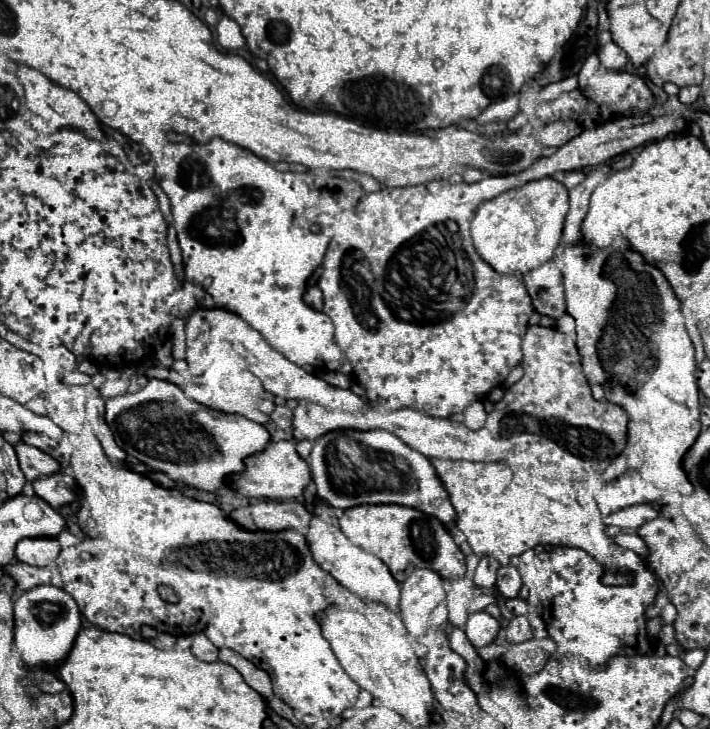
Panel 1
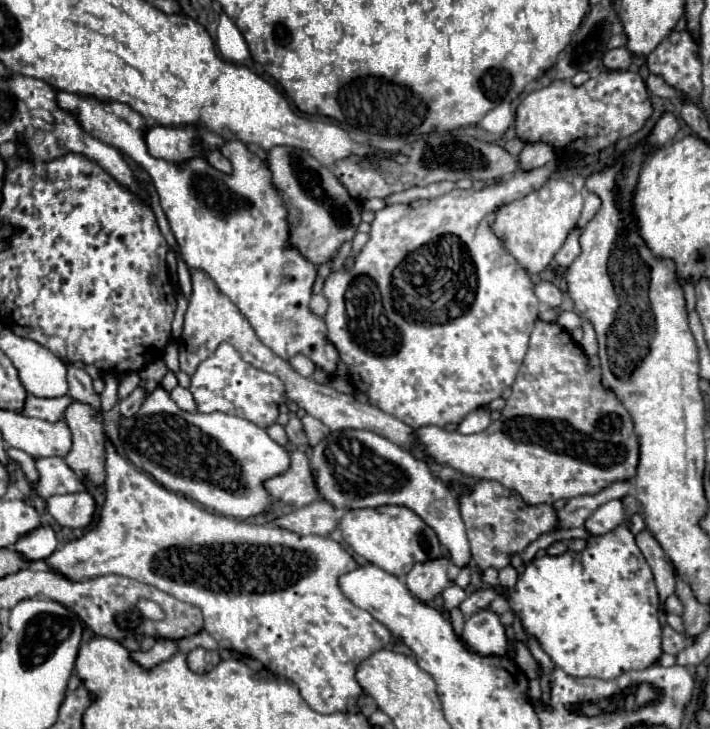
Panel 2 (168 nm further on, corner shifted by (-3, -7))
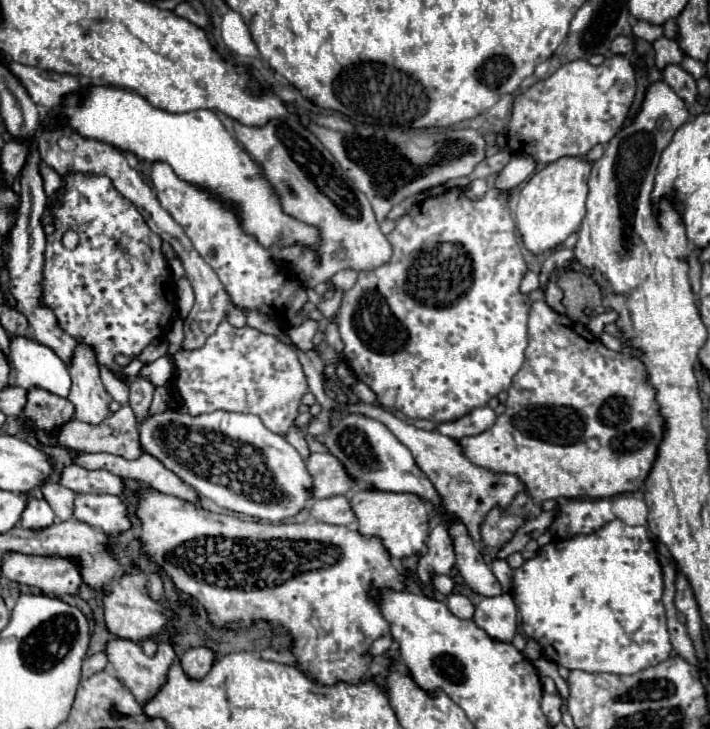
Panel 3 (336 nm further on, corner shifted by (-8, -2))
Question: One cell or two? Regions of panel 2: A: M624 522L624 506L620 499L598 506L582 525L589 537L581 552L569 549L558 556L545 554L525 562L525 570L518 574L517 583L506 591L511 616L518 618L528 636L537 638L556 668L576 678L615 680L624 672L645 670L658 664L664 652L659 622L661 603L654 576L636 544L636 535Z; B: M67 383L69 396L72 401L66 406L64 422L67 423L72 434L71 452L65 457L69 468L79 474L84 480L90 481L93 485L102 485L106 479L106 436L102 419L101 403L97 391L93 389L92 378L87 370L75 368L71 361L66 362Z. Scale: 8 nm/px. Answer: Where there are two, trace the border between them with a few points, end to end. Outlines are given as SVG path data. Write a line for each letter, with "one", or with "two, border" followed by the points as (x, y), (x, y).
A: two, border (623, 524), (620, 523), (607, 533), (589, 536)
B: two, border (72, 400), (76, 399), (88, 403), (99, 410)

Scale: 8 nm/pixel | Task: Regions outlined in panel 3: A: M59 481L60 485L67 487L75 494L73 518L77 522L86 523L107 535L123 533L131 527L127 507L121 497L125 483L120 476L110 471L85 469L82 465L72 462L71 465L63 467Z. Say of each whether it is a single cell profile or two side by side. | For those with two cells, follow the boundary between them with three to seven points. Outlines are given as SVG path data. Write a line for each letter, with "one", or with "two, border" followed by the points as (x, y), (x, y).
A: two, border (75, 494), (78, 492), (95, 492), (120, 496)

